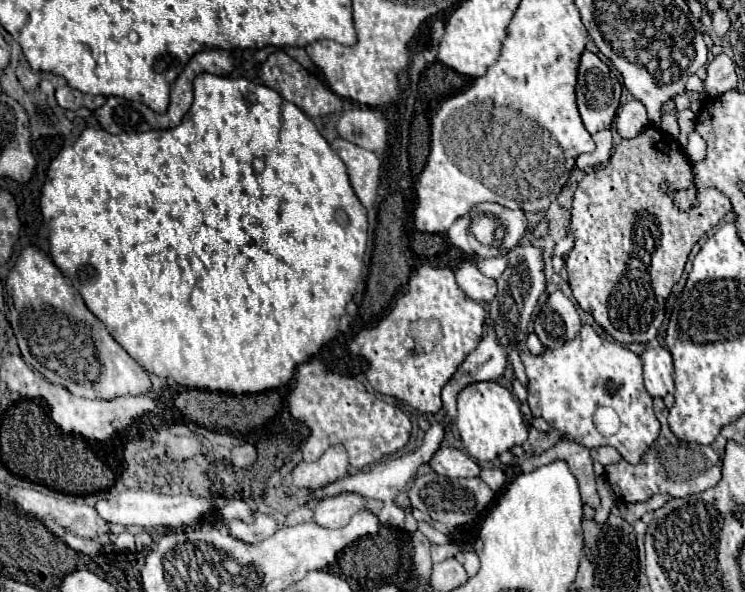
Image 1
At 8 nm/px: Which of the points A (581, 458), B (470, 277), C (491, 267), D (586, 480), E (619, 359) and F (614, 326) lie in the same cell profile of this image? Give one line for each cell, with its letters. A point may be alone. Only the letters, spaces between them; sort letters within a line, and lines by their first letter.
A D
B
C
E
F

